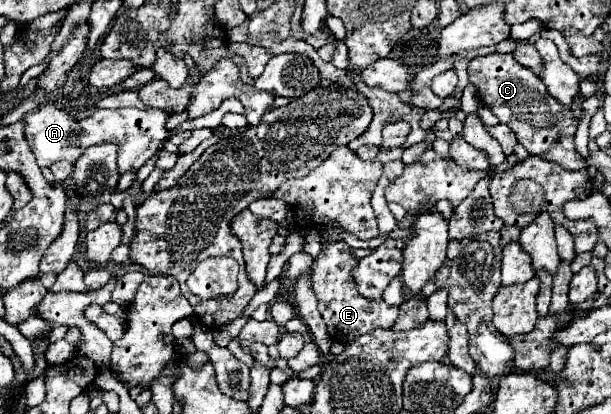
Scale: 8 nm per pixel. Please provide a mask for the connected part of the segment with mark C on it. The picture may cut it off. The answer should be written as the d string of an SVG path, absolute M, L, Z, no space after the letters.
M488 54L476 56L468 64L470 80L476 84L478 94L486 104L492 106L492 112L502 124L506 124L518 138L518 142L530 152L546 160L552 160L566 170L584 170L586 160L574 148L574 134L578 128L578 118L570 108L556 102L534 70L520 66L512 54Z

